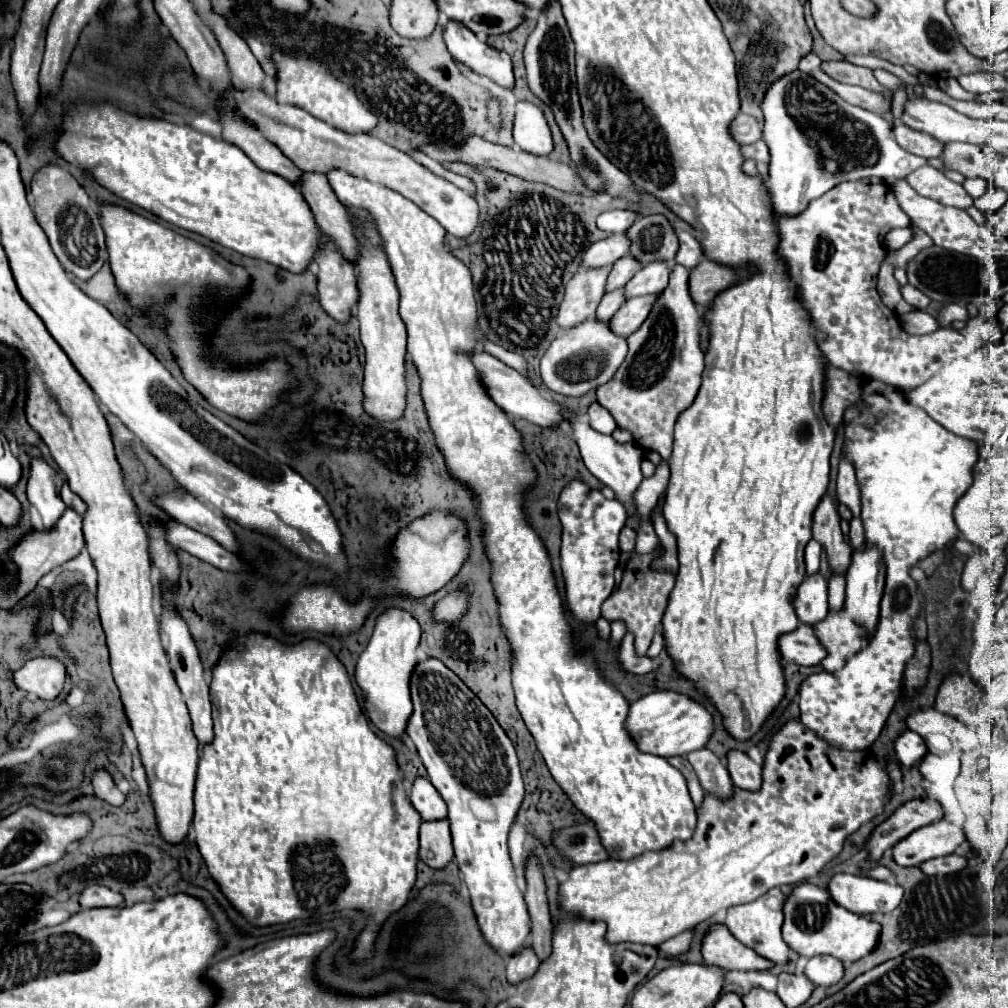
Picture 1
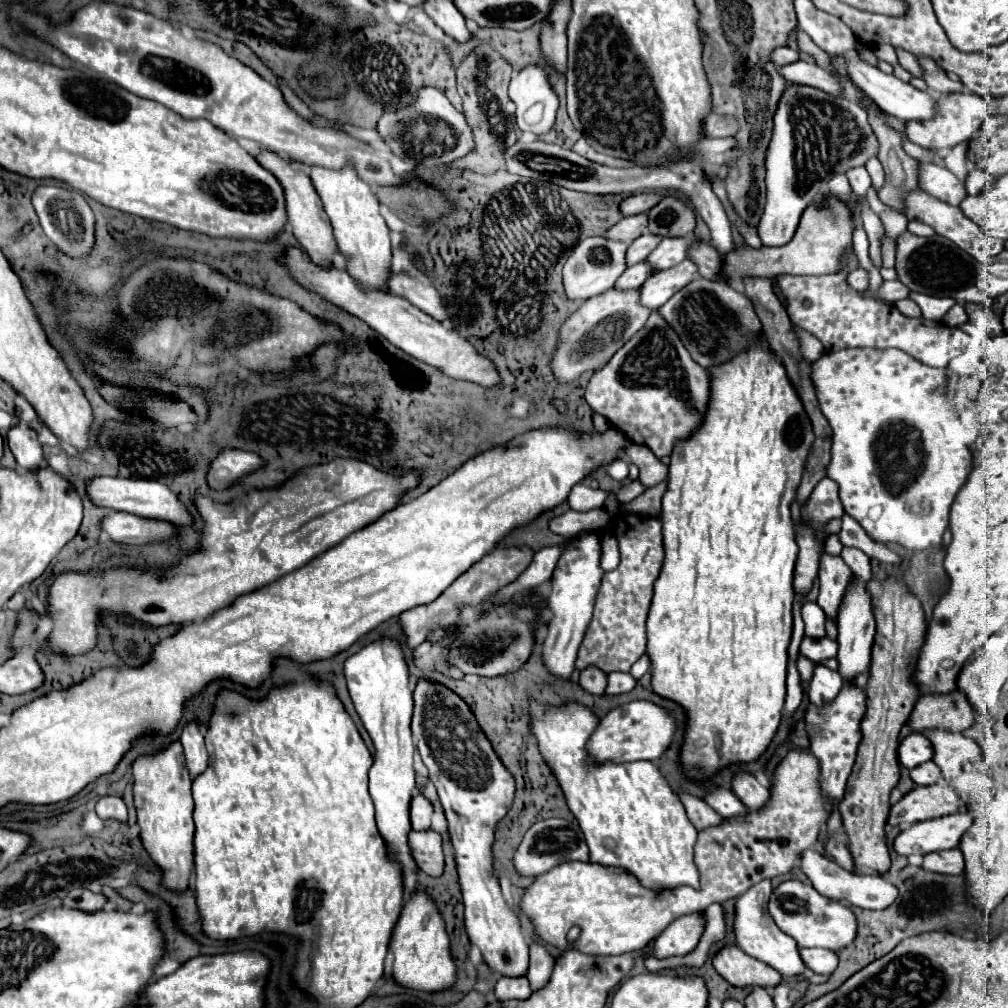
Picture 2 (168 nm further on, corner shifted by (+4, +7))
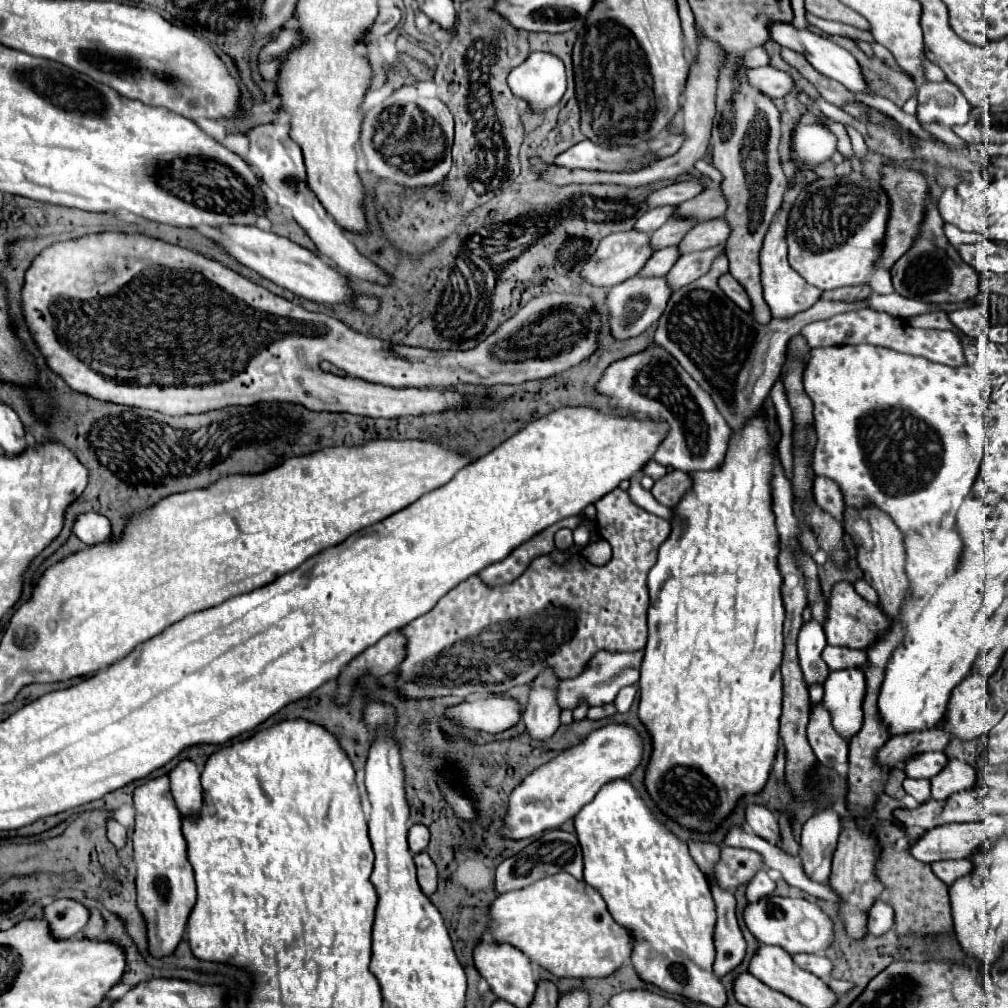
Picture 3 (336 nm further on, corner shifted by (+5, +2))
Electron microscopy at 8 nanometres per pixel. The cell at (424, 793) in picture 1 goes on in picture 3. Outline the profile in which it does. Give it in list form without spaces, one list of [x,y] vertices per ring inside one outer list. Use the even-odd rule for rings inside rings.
[[[411,826],[409,828],[409,836],[407,836],[407,842],[409,842],[409,850],[413,854],[419,854],[419,852],[425,852],[427,850],[427,842],[429,842],[429,834],[427,834],[427,828],[425,826]]]

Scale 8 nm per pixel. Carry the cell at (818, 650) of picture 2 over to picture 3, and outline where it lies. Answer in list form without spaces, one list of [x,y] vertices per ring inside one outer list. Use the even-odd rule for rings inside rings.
[[[827,646],[823,650],[823,660],[831,670],[845,670],[845,668],[861,668],[863,670],[867,664],[867,652]]]

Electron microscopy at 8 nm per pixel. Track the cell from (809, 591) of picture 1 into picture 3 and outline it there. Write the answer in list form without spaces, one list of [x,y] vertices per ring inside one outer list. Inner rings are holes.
[[[815,620],[807,622],[801,632],[799,632],[799,642],[797,642],[797,654],[799,654],[799,666],[803,672],[803,682],[807,686],[813,684],[823,684],[829,676],[829,668],[821,658],[823,648],[827,646],[825,632],[815,626]]]

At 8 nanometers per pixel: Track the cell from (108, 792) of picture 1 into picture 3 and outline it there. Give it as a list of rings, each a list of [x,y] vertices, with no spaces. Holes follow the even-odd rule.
[[[115,818],[107,820],[107,838],[111,840],[111,844],[117,850],[121,850],[125,846],[125,842],[127,842],[127,832],[125,832],[125,828]]]

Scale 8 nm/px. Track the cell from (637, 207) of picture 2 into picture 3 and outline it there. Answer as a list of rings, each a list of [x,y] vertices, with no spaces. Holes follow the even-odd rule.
[[[683,180],[683,182],[671,184],[671,186],[663,186],[661,190],[655,190],[647,202],[649,202],[649,206],[663,206],[663,204],[679,206],[681,202],[687,202],[701,192],[703,192],[703,186],[699,182]]]

